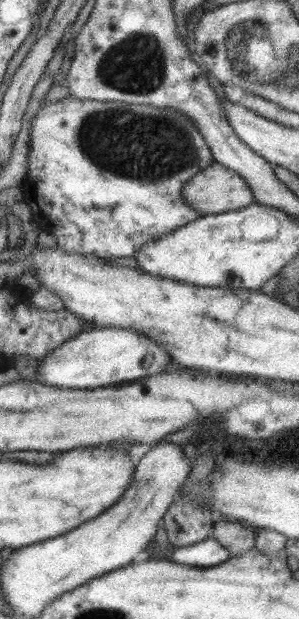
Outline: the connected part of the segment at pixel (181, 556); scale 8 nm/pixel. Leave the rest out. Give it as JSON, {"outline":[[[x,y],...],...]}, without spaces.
{"outline":[[[212,538],[202,540],[191,546],[172,547],[167,557],[177,564],[197,567],[220,565],[229,558],[227,549]]]}

